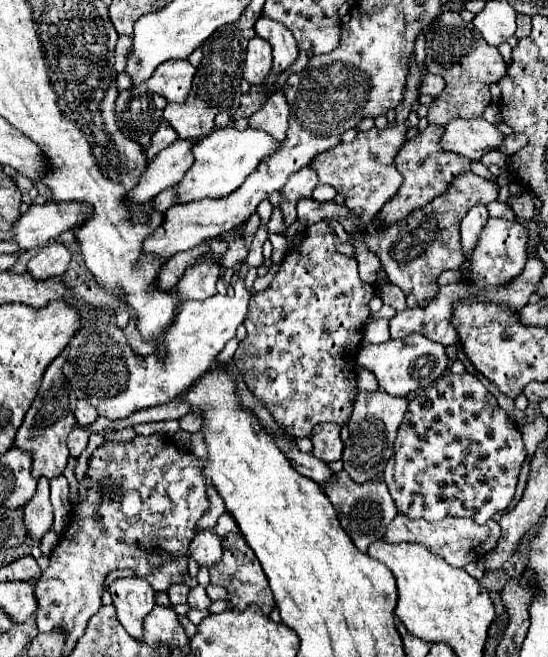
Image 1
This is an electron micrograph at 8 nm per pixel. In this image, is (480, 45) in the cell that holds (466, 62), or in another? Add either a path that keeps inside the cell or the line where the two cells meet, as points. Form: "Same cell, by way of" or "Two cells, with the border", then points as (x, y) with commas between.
Same cell, by way of (472, 58)

